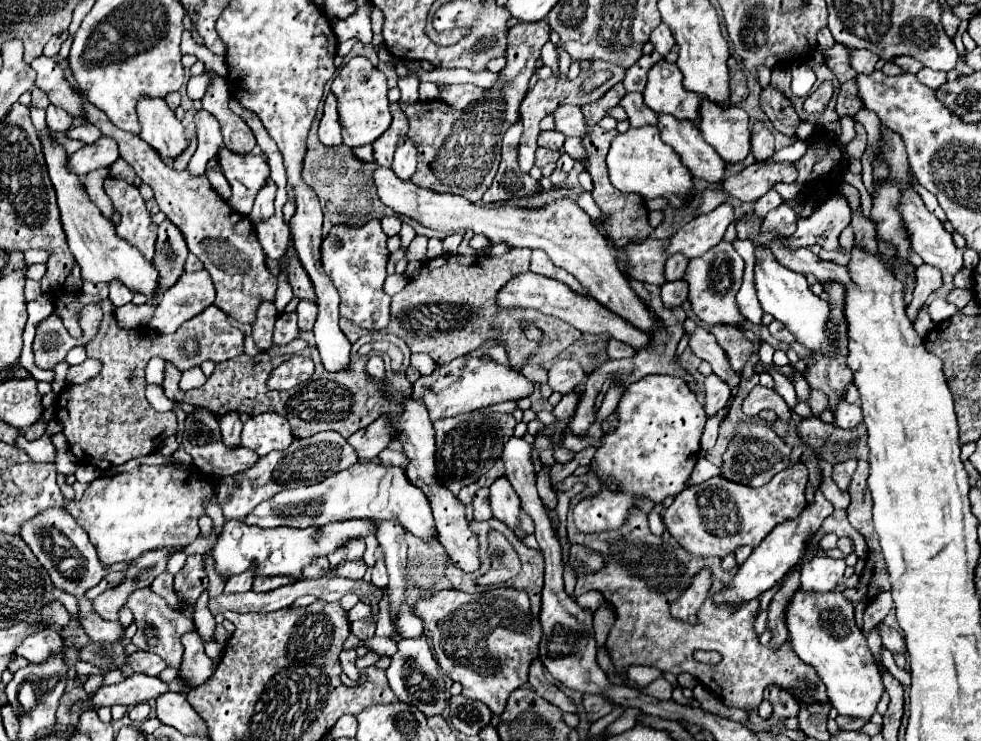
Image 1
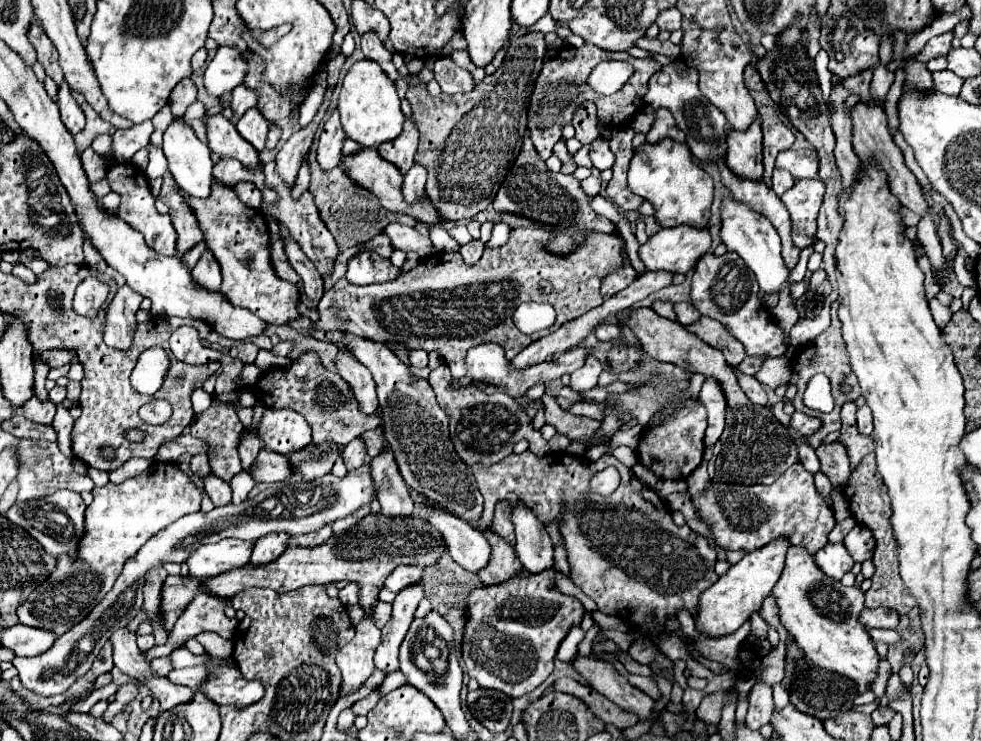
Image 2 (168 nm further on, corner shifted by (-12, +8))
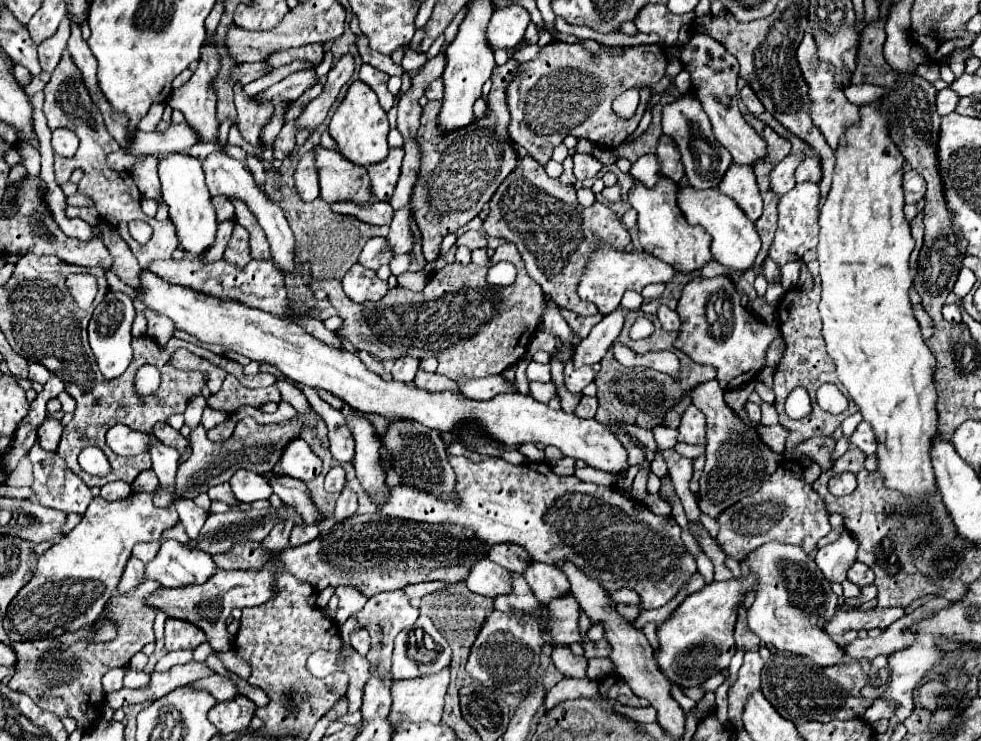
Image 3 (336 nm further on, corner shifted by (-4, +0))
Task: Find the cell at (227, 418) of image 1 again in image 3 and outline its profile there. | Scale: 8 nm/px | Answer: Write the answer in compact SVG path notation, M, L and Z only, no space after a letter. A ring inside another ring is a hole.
M235 471L235 475L231 477L231 489L237 497L237 501L243 501L243 503L251 503L251 501L257 501L257 499L269 499L271 497L271 487L269 483L265 481L263 475L257 475L253 471Z

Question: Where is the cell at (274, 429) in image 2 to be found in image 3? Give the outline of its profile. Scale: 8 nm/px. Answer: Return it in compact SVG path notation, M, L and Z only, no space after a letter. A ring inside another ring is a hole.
M299 437L287 443L287 451L283 451L279 465L275 465L275 471L283 471L285 475L291 475L295 479L309 481L321 473L321 461Z

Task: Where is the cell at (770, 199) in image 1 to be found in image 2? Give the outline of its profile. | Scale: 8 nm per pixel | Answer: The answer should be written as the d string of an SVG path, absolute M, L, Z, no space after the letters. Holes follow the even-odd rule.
M775 169L775 171L773 171L773 191L775 191L779 197L781 197L787 189L791 189L793 183L795 183L795 179L791 177L789 171L785 171L785 169Z

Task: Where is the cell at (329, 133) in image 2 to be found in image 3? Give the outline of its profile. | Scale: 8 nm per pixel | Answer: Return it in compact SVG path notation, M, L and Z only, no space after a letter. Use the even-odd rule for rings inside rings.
M317 147L307 151L299 159L299 165L295 169L295 185L305 201L313 201L319 197L319 173L315 171L315 151Z

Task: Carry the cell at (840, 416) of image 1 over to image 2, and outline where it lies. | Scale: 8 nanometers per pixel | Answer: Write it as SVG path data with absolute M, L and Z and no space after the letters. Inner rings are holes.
M867 405L859 407L857 425L859 425L859 433L863 433L863 435L871 435L873 433L873 417L871 417L871 409Z

